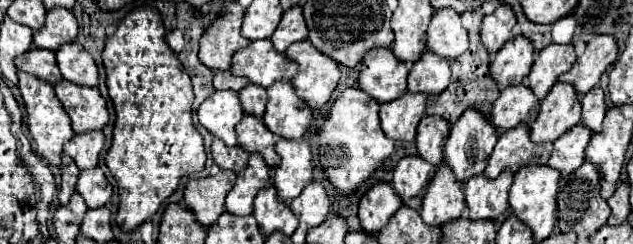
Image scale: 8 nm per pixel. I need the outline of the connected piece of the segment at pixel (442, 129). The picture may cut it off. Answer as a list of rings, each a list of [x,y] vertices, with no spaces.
[[[425,116],[417,128],[417,152],[429,164],[439,166],[443,162],[443,146],[449,138],[449,122],[441,116]]]

